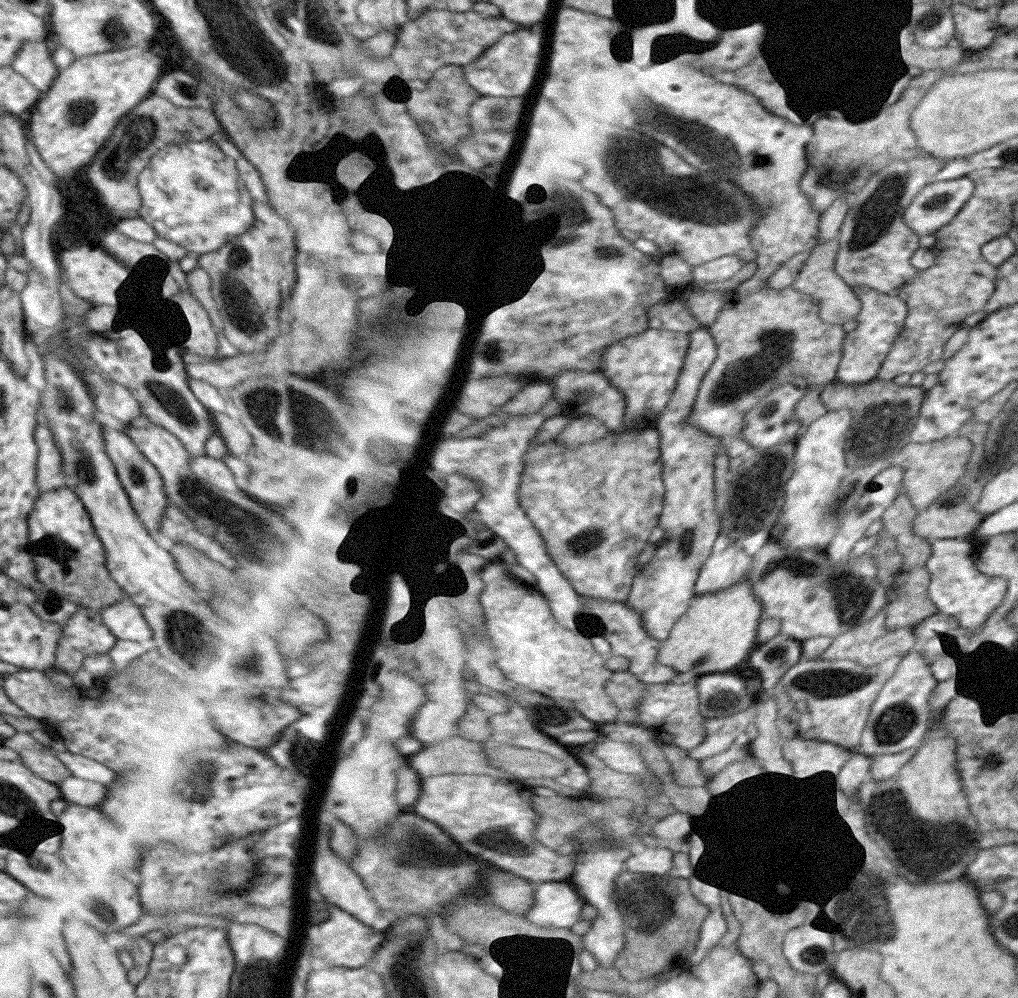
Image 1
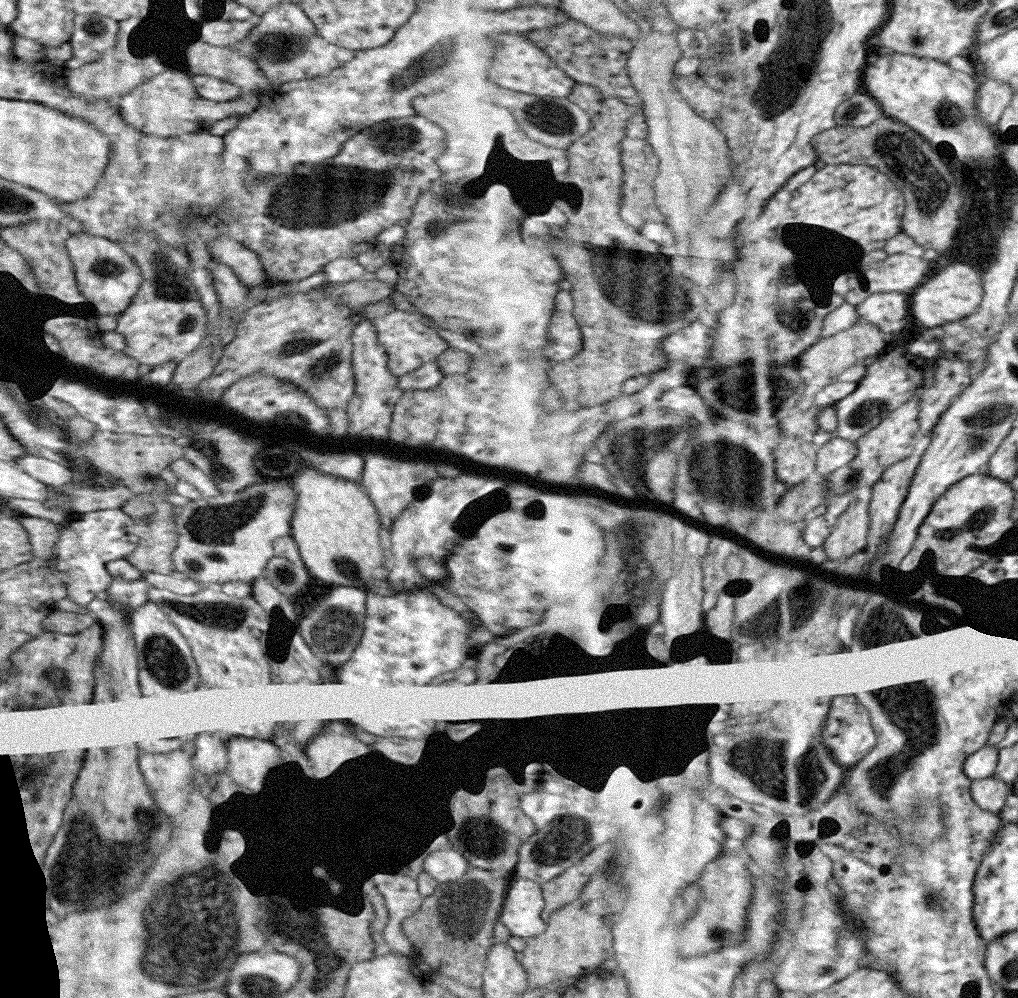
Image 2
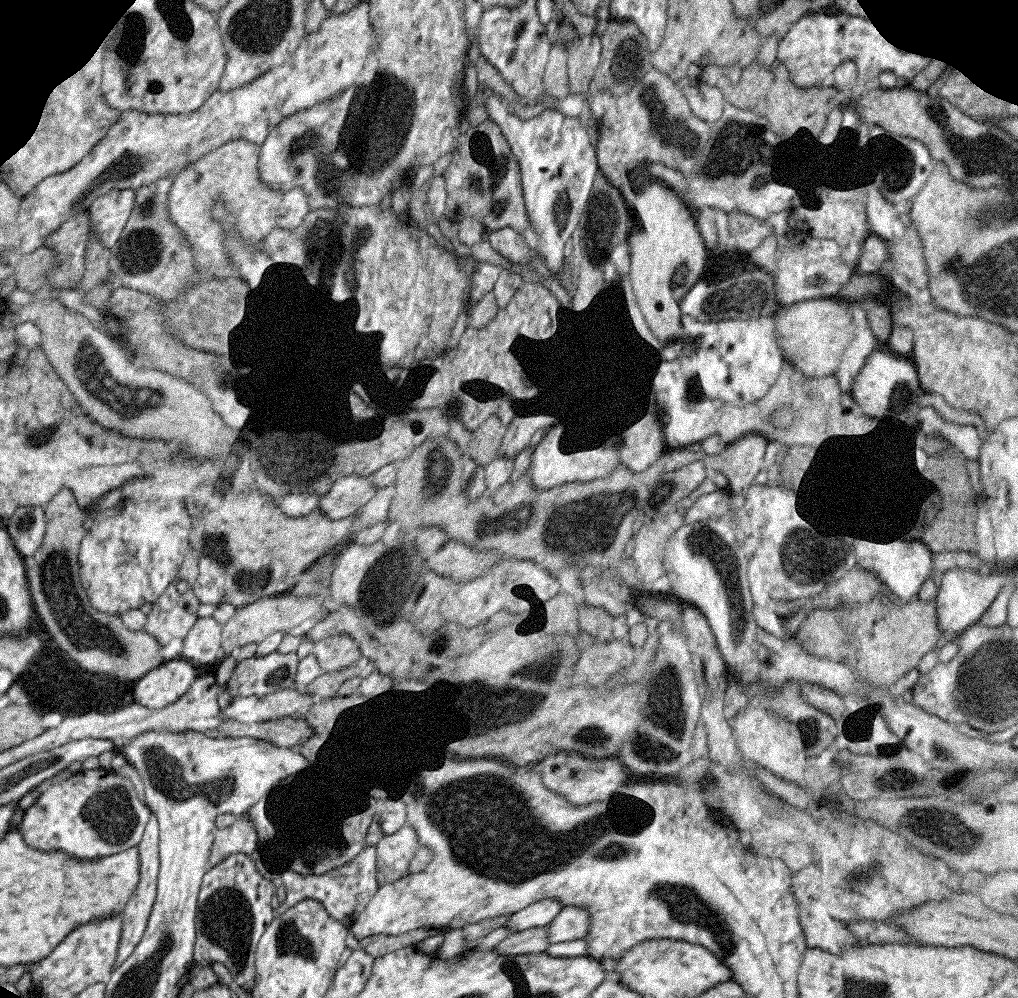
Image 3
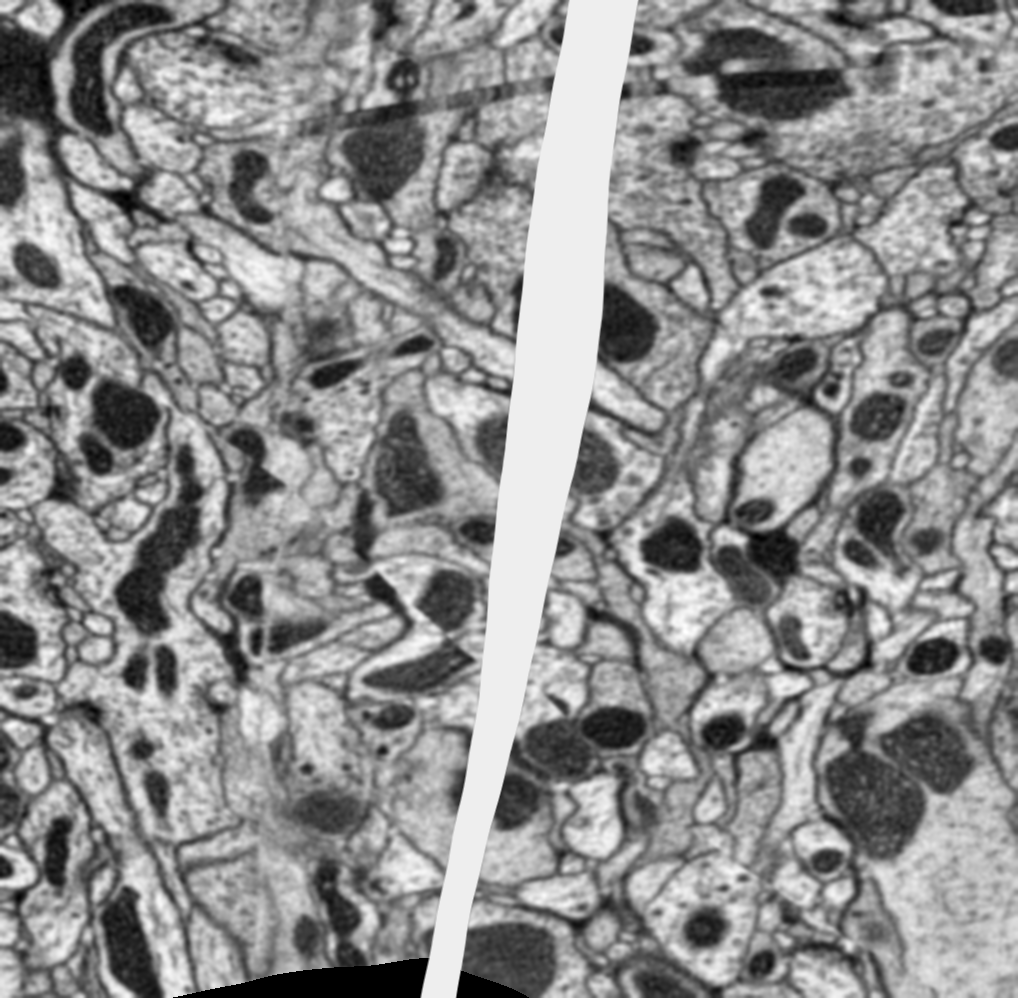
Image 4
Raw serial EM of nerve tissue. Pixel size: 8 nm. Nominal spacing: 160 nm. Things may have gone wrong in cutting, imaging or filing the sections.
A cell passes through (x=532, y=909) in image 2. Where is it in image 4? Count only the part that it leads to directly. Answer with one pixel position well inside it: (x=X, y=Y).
(x=596, y=830)

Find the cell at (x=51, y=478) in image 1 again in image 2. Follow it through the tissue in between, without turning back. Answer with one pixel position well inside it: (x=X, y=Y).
(x=1004, y=465)

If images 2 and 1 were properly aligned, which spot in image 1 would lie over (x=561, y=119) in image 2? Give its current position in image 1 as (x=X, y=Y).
(x=488, y=115)

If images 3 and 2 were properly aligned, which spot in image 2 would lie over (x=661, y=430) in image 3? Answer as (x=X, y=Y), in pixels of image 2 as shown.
(x=482, y=611)

